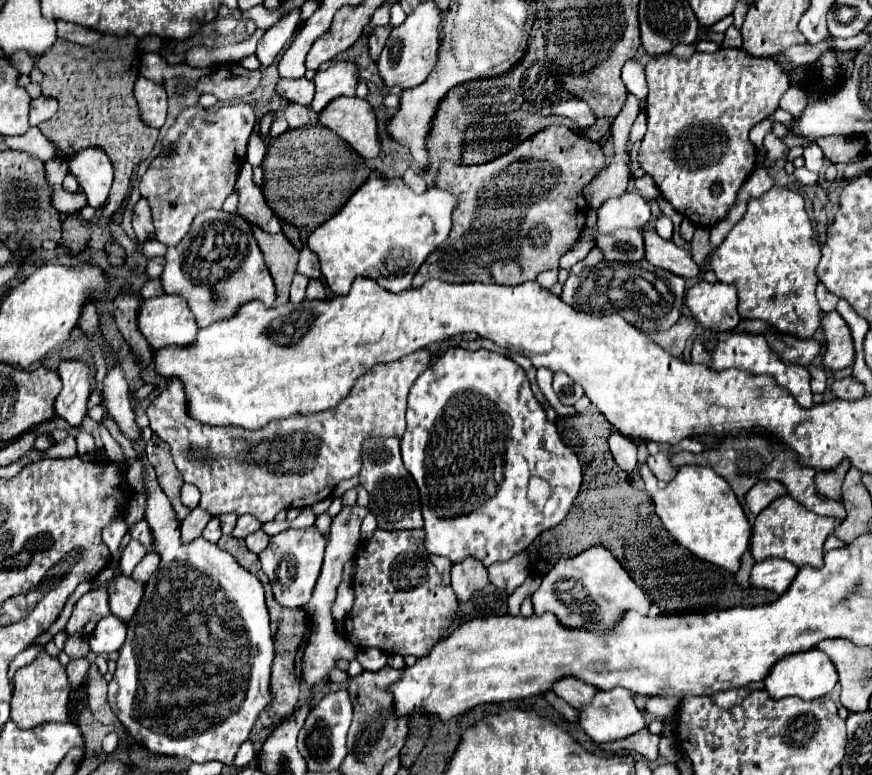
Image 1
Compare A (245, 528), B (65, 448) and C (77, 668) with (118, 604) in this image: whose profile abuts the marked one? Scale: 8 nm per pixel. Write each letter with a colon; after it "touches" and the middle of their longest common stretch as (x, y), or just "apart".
A: apart
B: apart
C: apart

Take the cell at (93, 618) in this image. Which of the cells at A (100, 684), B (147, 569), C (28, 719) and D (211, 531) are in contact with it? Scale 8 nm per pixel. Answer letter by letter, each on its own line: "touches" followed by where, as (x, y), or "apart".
A: apart
B: apart
C: apart
D: apart

